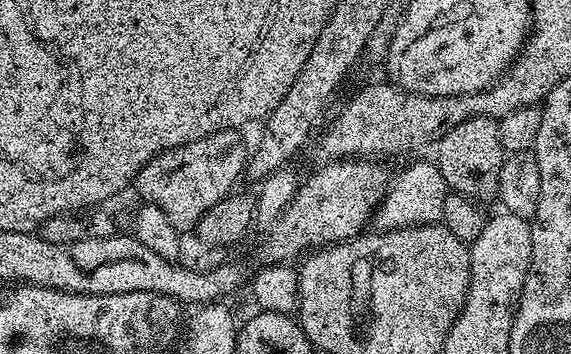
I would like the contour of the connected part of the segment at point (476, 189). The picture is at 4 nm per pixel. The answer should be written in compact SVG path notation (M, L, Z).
M472 118L471 120L463 120L463 124L451 128L451 132L447 132L447 136L443 136L435 143L435 151L436 150L437 158L435 157L435 165L439 168L439 172L443 176L446 187L448 187L452 193L462 194L482 204L488 203L488 198L491 198L491 200L497 198L499 168L503 168L506 153L501 147L499 128L494 119Z

